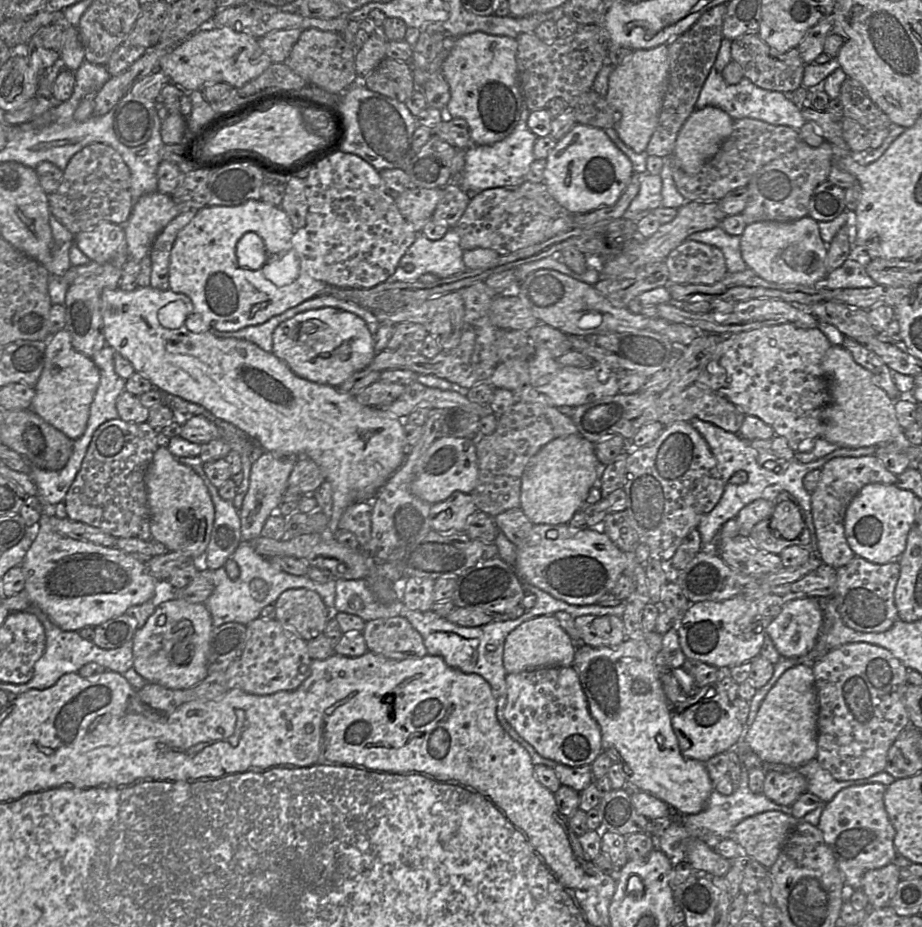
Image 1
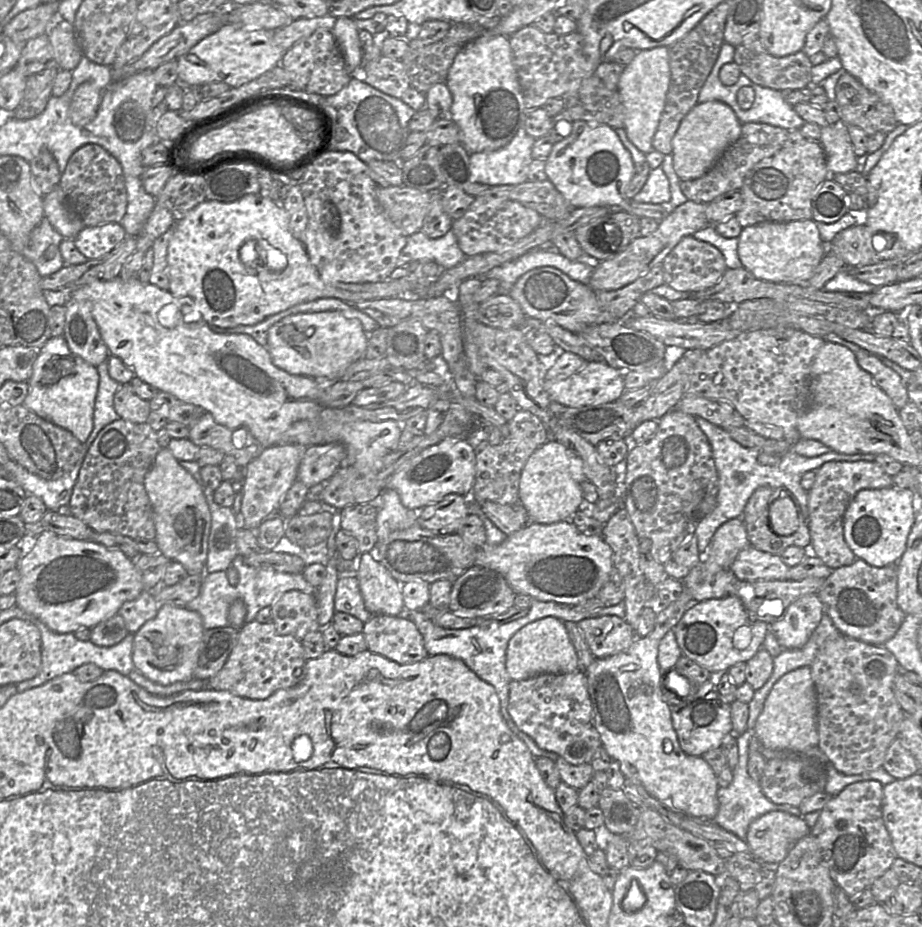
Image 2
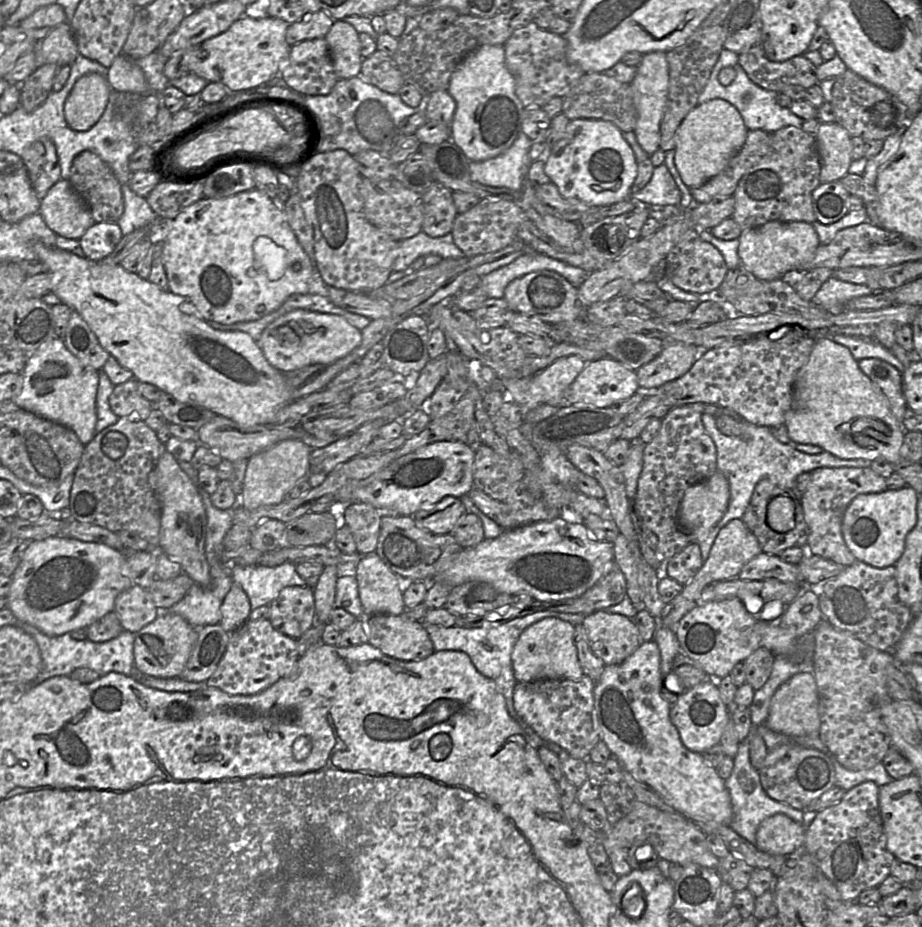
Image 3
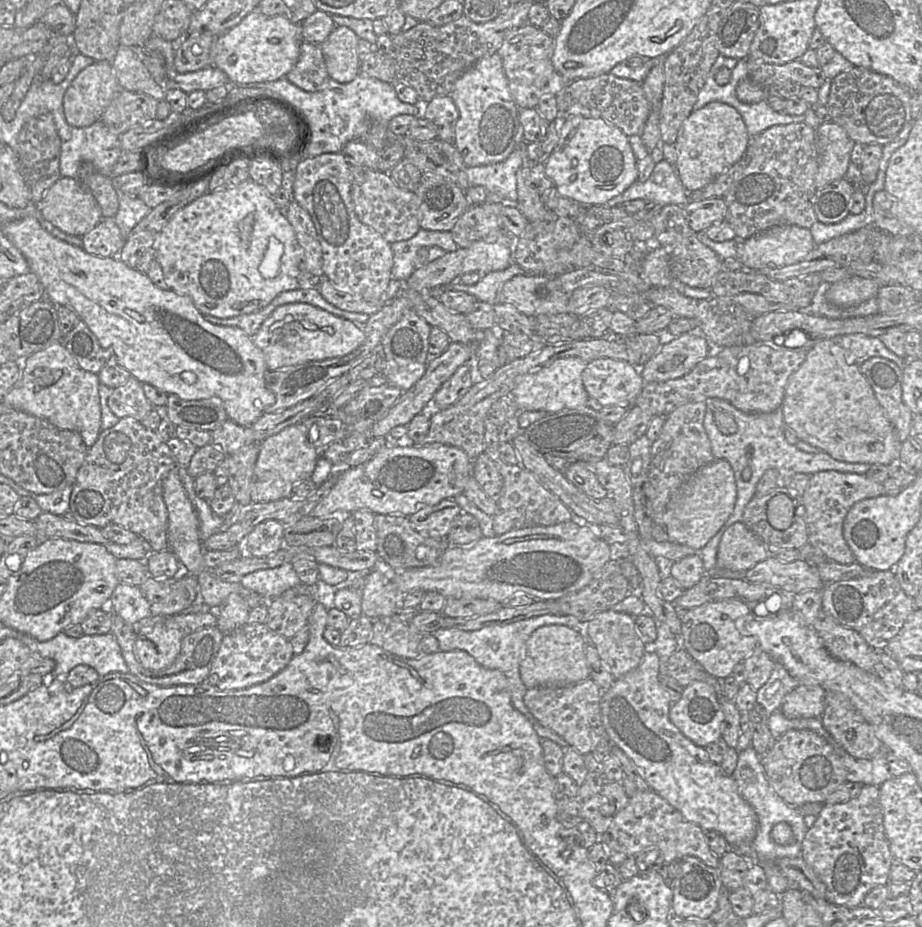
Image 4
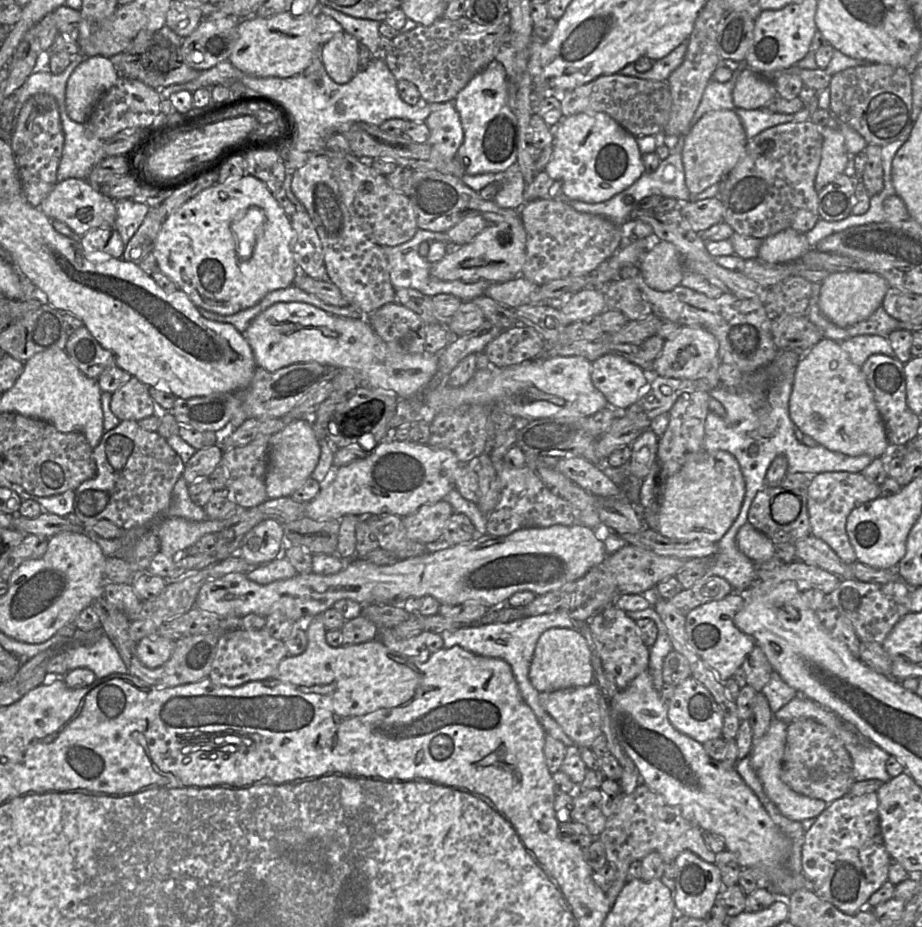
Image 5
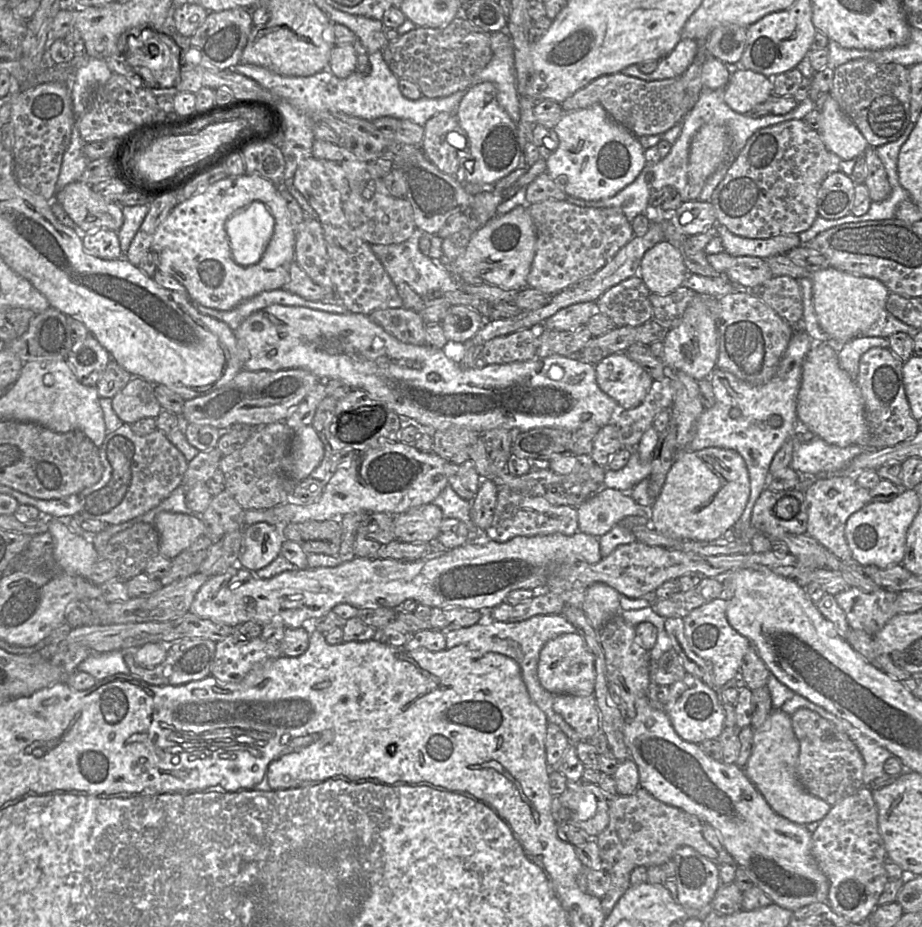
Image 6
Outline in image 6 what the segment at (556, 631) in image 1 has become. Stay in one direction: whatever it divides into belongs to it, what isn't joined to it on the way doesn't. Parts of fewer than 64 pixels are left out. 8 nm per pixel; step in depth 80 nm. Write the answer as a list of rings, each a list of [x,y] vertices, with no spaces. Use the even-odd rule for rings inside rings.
[[[578,632],[561,634],[543,646],[540,651],[537,674],[542,687],[554,695],[594,695],[594,658]]]

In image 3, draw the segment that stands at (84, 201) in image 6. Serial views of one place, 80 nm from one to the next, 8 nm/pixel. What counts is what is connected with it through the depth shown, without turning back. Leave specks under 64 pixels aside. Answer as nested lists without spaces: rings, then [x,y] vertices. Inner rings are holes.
[[[62,178],[40,199],[39,212],[56,235],[69,239],[79,240],[95,223],[86,203]]]

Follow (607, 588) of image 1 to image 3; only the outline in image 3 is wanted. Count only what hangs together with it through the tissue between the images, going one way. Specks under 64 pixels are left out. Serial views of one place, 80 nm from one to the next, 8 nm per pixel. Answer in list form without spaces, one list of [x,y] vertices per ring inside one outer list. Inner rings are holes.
[[[556,518],[504,530],[494,539],[484,539],[479,544],[463,548],[452,565],[432,581],[442,581],[451,588],[470,581],[490,584],[496,591],[515,595],[528,593],[539,601],[560,601],[578,598],[601,579],[613,561],[613,544],[598,541],[584,524],[570,523]]]

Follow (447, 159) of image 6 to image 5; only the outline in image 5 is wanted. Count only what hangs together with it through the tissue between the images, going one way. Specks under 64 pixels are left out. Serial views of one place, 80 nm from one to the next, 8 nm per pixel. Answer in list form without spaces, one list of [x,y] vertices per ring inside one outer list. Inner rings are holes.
[[[453,102],[441,103],[440,108],[434,110],[425,121],[429,129],[426,142],[445,158],[455,158],[464,140],[459,113]]]

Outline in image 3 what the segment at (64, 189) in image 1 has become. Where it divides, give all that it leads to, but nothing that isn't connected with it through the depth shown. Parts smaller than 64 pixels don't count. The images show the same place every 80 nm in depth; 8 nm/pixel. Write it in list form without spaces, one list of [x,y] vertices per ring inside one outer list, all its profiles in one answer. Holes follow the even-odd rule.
[[[86,150],[75,156],[70,169],[69,182],[88,206],[95,223],[117,223],[124,211],[121,186],[111,168],[96,153]]]

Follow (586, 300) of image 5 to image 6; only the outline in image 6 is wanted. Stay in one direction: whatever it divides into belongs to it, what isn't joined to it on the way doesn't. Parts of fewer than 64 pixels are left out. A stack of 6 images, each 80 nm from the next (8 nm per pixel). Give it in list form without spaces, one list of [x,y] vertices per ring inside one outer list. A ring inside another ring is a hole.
[[[596,302],[572,304],[558,310],[554,315],[546,319],[539,328],[555,331],[574,330],[581,325],[586,325],[595,312]]]

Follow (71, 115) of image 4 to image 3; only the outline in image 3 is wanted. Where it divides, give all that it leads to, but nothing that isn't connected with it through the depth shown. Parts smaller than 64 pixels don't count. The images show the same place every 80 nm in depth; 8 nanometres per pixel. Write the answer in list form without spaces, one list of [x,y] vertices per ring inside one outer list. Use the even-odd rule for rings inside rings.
[[[98,73],[80,77],[74,84],[64,104],[64,116],[75,131],[87,131],[101,118],[109,102],[112,88]]]

